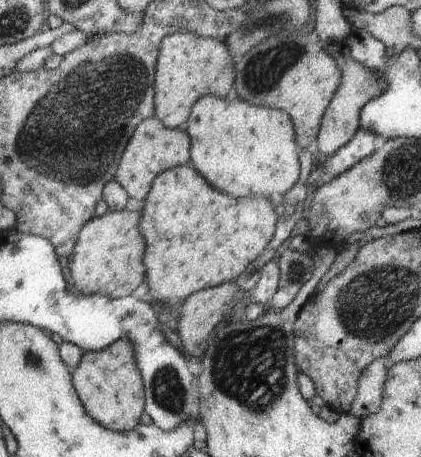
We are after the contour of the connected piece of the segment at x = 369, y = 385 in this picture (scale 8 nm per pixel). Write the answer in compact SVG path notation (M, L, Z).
M375 359L360 375L356 397L351 403L348 414L354 417L370 417L380 409L383 400L384 385L388 377L388 370L383 359Z

